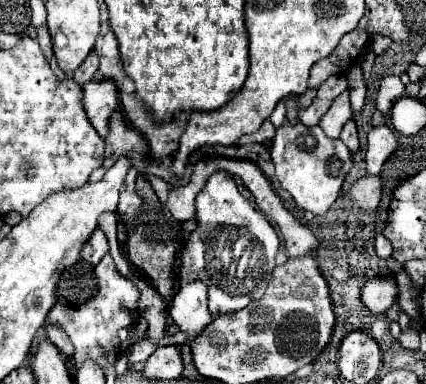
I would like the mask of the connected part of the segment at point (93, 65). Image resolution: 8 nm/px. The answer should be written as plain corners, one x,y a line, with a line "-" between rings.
90,51
90,55
82,61
82,65
72,73
72,79
78,83
78,85
84,85
88,81
94,79
98,71
98,55
94,51

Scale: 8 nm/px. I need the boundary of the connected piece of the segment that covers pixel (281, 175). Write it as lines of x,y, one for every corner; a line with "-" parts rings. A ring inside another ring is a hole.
288,119
276,129
270,155
280,185
292,195
300,209
314,215
324,215
332,207
352,167
352,155
340,139
326,137
320,127
306,127
302,123
290,123

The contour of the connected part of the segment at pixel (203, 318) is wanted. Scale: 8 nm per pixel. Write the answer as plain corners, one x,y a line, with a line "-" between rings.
202,281
184,283
170,305
172,323
186,335
188,343
198,339
204,327
212,321
208,311
208,289

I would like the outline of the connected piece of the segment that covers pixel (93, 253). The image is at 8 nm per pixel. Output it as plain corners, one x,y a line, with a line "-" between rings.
96,229
94,235
90,237
90,241
82,249
82,259
90,265
98,265
100,259
108,253
108,249
110,249
110,245
108,245
108,239
106,239
104,231

